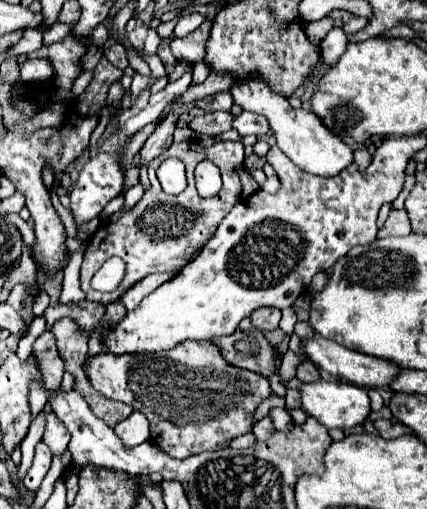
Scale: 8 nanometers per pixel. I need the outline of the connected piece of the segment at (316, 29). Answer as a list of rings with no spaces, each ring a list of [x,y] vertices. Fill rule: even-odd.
[[[325,17],[325,19],[313,21],[313,23],[305,23],[305,25],[303,25],[303,31],[305,31],[307,39],[309,39],[315,47],[319,47],[321,41],[325,39],[325,35],[331,31],[331,27],[333,27],[333,21],[331,21],[329,17]]]

